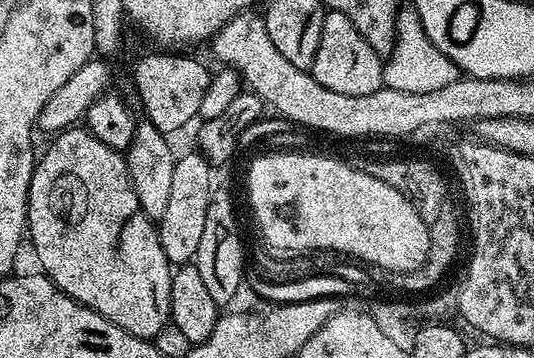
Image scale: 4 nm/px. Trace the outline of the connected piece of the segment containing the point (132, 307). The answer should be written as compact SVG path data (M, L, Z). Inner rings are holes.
M77 126L68 128L65 132L55 133L51 137L52 145L37 159L36 168L30 178L30 190L28 191L28 226L27 239L32 240L32 248L36 251L36 260L41 264L43 275L47 276L64 291L67 296L74 298L80 304L92 308L98 314L102 314L114 326L126 330L130 334L140 336L144 340L152 340L170 323L172 311L170 310L170 286L172 285L173 265L163 253L162 242L159 241L157 225L142 210L138 202L138 194L134 194L134 186L130 182L128 162L123 152L116 152L106 142L102 142L87 127Z

